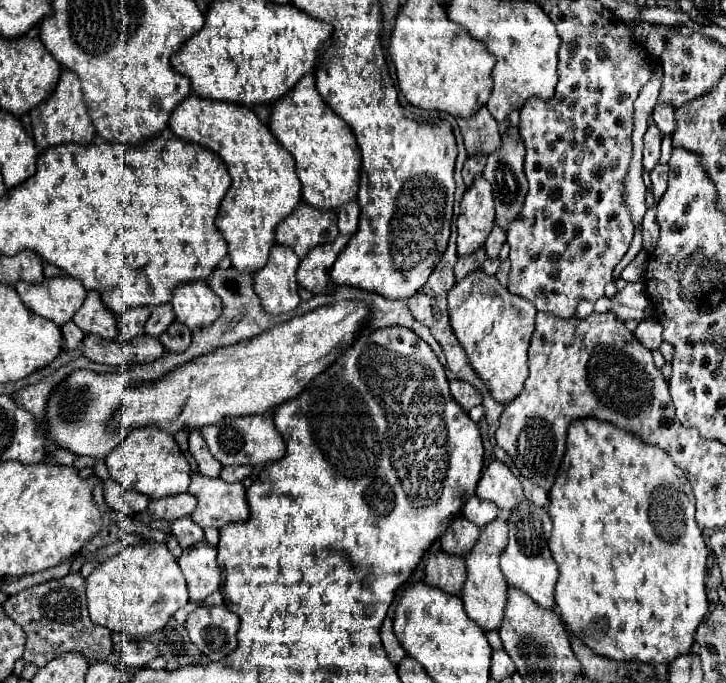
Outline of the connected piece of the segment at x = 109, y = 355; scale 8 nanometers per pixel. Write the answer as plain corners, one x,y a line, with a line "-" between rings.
87,334
81,350
83,350
83,356
87,356
91,362
107,364
107,366
153,362
165,354
165,348
159,342
159,338
151,338
147,334
135,338
135,342
129,342
129,344
107,342
95,334

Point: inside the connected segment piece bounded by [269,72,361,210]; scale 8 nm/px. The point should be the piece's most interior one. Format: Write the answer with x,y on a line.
327,158

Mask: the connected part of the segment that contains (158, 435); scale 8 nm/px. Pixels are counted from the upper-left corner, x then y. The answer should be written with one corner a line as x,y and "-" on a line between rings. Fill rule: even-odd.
139,428
127,434
125,440
107,456
107,468
125,490
135,490
149,498
163,498
187,492
191,482
189,462
179,450
175,438
165,430

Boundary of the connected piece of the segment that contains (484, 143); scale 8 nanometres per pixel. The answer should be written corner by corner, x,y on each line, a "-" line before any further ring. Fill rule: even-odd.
485,106
469,120
457,118
457,124
461,128
461,136
469,156
475,156
475,154
489,156
495,150
499,150
499,144
501,144
499,126

